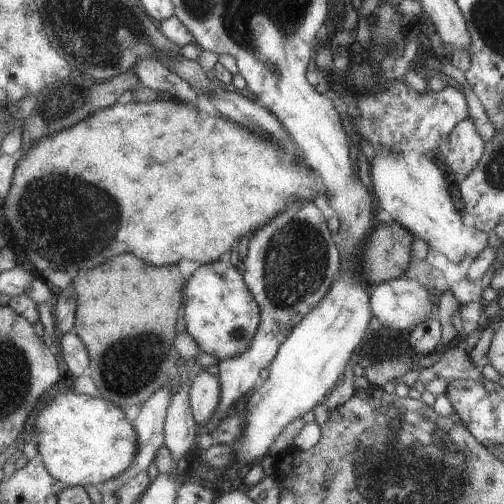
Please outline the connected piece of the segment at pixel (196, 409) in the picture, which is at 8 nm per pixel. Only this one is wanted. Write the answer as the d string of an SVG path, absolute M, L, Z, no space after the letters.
M201 370L190 390L190 401L195 420L207 426L217 410L221 398L220 378Z

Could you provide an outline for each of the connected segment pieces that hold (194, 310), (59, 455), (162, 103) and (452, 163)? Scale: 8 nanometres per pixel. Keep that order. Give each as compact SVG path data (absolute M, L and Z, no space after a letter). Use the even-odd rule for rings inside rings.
M229 262L201 265L187 280L184 294L185 330L189 331L190 335L199 343L202 351L220 362L229 357L238 357L250 349L251 343L258 333L259 325L262 324L262 308L237 266Z
M70 386L39 411L35 417L38 434L38 449L49 472L67 486L97 486L121 477L136 462L138 456L138 430L127 420L123 407L101 397L75 392Z
M163 96L150 102L133 102L127 99L115 103L113 106L99 109L85 120L59 131L53 136L42 138L29 152L26 152L24 158L19 159L14 170L8 197L1 203L1 212L12 230L13 242L21 245L36 273L43 270L43 274L51 274L51 270L64 270L72 275L79 274L79 270L95 268L95 266L103 264L105 258L113 258L113 256L121 254L121 250L133 252L141 260L157 266L175 265L183 258L193 260L193 262L211 262L211 260L217 260L223 252L231 250L233 244L241 236L247 234L247 230L253 234L257 228L271 222L279 212L282 213L283 210L288 209L287 204L290 205L301 199L311 201L311 198L315 198L317 194L324 194L328 200L330 188L324 184L323 177L319 172L308 164L306 157L303 156L302 148L297 144L296 147L298 148L298 156L291 159L287 152L274 152L268 141L265 141L263 137L258 137L239 123L228 120L223 115L214 118L209 116L207 112L175 98Z
M471 118L462 120L450 134L446 164L461 179L468 177L483 158L486 142Z

